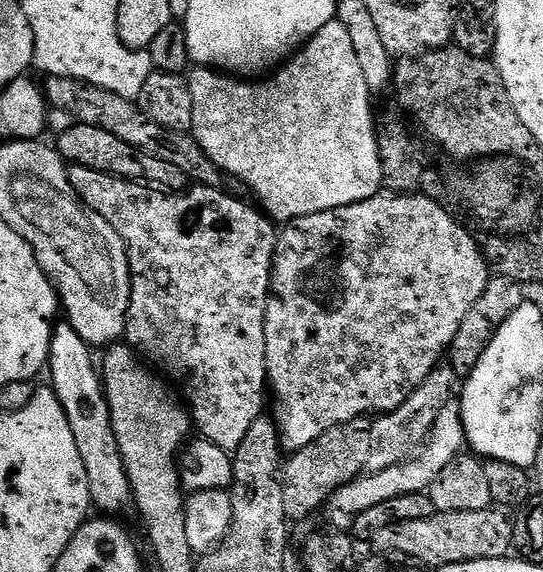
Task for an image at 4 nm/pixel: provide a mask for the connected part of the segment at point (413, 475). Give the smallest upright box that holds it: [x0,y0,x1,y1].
[332,405,466,517]

